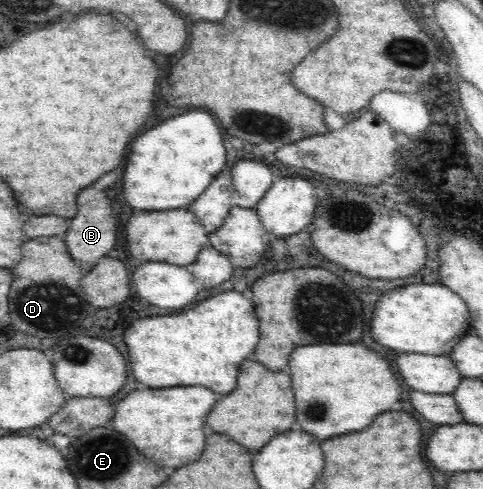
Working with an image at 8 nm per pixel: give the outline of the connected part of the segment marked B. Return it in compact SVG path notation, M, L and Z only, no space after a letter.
M91 187L83 189L77 197L77 207L79 207L79 213L73 217L73 223L67 229L65 245L73 261L81 267L83 273L87 273L89 269L93 269L97 259L101 259L113 251L113 247L117 243L117 231L113 225L115 219L113 219L111 203L103 191L97 191Z

